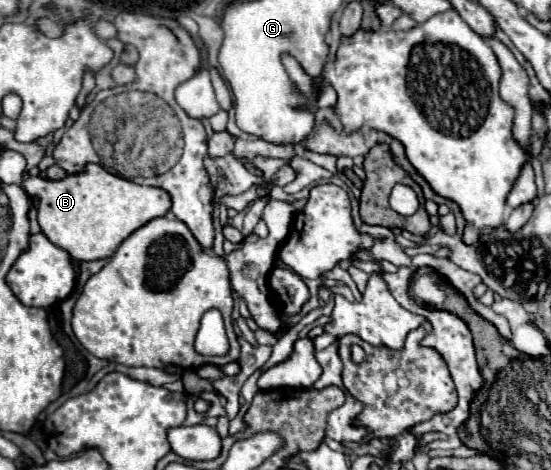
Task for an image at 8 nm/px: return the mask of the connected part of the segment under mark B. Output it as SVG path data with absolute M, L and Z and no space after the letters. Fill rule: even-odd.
M90 164L86 172L56 182L38 176L24 178L22 188L38 200L38 222L48 240L78 262L110 258L134 230L164 216L172 204L164 190L134 184L98 164Z

